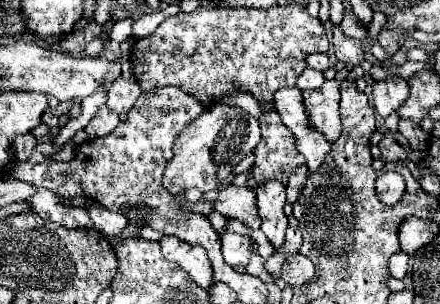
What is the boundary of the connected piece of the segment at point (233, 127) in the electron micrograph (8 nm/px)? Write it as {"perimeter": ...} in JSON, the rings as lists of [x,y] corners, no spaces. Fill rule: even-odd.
{"perimeter":[[[215,104],[209,112],[197,116],[187,124],[173,144],[173,158],[167,162],[161,184],[167,190],[189,190],[197,188],[201,192],[217,190],[221,182],[231,174],[231,168],[245,158],[259,142],[259,122],[247,112],[235,106]]]}

